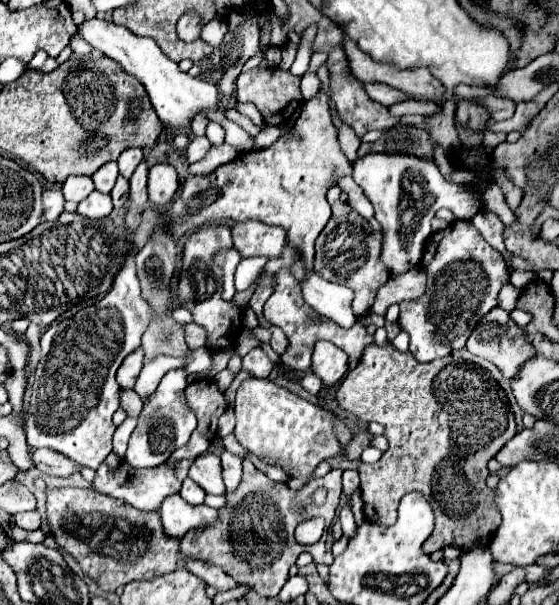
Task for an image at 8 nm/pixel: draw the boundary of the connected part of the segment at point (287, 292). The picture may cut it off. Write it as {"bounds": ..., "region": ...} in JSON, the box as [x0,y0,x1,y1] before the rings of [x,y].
{"bounds":[264,271,374,371],"region":[[[278,271],[276,273],[276,287],[274,287],[274,293],[270,295],[270,299],[264,305],[264,317],[272,325],[278,325],[286,333],[286,337],[290,341],[290,347],[286,349],[286,353],[280,359],[286,367],[298,369],[298,371],[308,371],[310,369],[310,355],[312,355],[314,343],[320,341],[320,339],[326,339],[326,341],[334,343],[356,361],[360,359],[362,349],[374,341],[374,337],[368,335],[368,331],[362,323],[356,323],[356,331],[346,331],[346,329],[338,327],[334,321],[316,319],[314,311],[302,299],[300,283],[296,283],[296,279],[292,279],[292,275],[288,275],[288,271]]]}

